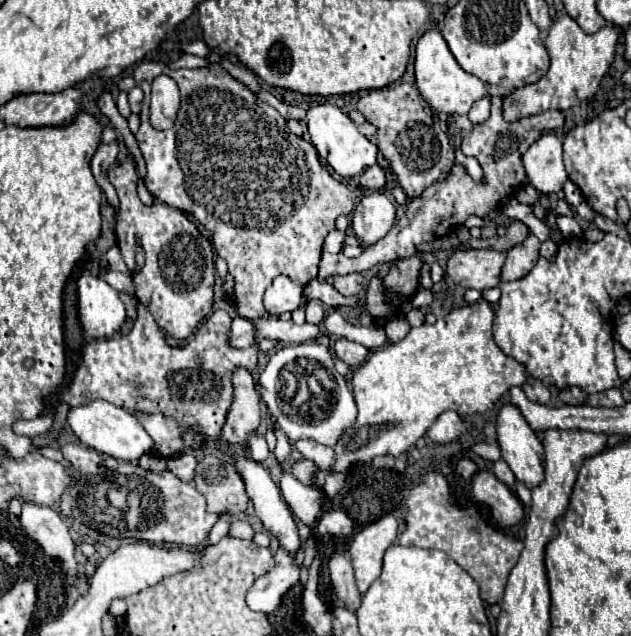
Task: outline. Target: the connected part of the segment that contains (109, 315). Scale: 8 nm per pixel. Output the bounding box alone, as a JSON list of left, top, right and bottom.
[77,272,126,338]

